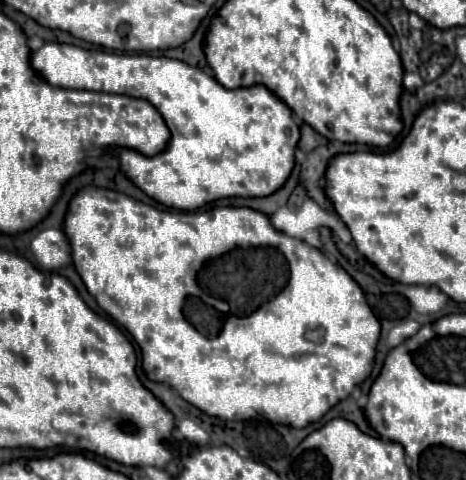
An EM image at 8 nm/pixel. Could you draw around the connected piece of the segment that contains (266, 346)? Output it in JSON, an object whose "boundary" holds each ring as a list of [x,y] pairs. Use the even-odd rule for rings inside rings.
{"boundary":[[[84,187],[70,201],[64,231],[70,237],[74,267],[90,295],[140,345],[146,375],[152,381],[172,385],[184,401],[212,417],[224,421],[260,417],[302,429],[320,421],[328,409],[346,399],[372,373],[380,321],[360,285],[316,247],[274,229],[270,219],[260,211],[248,207],[212,207],[194,213],[162,211],[124,193]],[[246,247],[258,247],[252,249],[252,265],[244,263],[244,255],[248,255]],[[196,275],[212,297],[202,291]],[[312,327],[324,327],[324,343],[316,345],[304,339],[304,333]]]}

